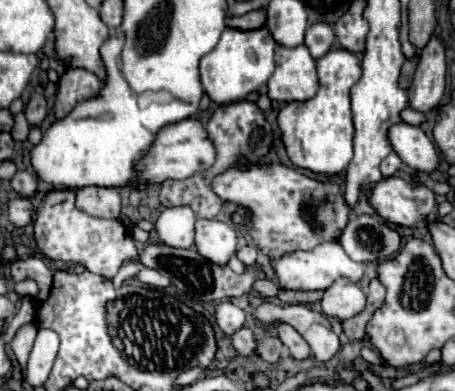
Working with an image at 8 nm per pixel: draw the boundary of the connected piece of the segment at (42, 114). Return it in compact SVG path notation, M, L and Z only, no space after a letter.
M38 86L30 98L30 102L26 104L26 120L30 126L40 126L42 120L46 118L46 100L44 100L44 94L42 94L42 88Z

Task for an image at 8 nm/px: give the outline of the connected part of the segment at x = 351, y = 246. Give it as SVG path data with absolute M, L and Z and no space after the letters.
M378 214L352 216L338 242L352 260L362 264L390 260L400 250L400 234Z

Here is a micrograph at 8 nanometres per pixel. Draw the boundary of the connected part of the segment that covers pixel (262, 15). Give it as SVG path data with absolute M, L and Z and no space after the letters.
M258 10L258 12L250 12L250 14L244 14L244 16L226 20L228 26L240 28L240 30L254 30L254 28L264 26L264 22L266 22L266 10Z

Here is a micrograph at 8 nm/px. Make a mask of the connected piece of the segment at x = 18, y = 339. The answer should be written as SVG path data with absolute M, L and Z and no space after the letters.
M28 322L24 326L20 326L14 334L14 340L10 344L16 360L18 360L18 366L24 370L26 368L26 360L28 360L28 354L32 350L32 344L34 344L34 338L36 338L36 324L34 322Z

